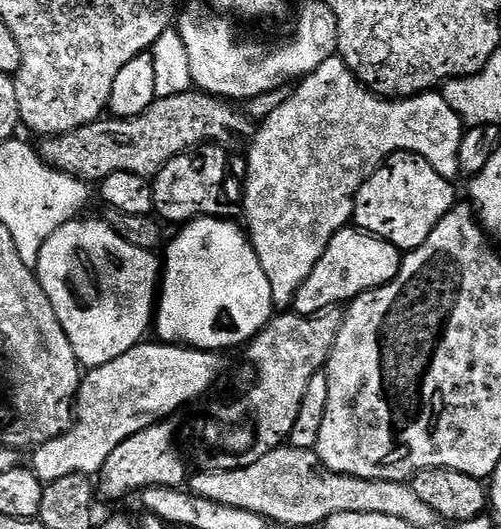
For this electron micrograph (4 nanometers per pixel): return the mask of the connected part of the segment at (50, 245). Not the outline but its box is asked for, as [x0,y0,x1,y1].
[36,218,160,369]

